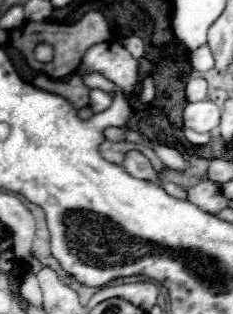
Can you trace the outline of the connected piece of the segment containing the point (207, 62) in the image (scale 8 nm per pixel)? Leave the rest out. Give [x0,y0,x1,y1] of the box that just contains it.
[189,45,213,71]

